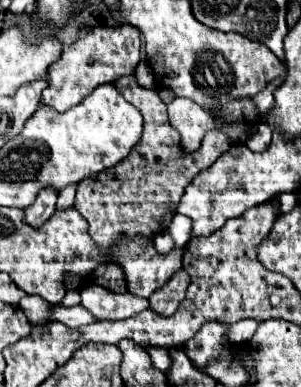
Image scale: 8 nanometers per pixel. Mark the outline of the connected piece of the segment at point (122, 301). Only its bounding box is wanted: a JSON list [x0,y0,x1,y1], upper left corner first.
[80,282,148,320]

